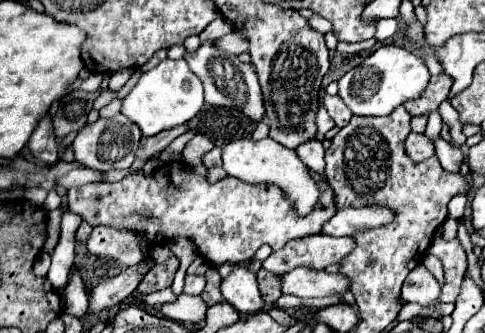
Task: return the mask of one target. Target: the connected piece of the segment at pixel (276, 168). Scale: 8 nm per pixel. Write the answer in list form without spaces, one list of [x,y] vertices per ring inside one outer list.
[[[266,137],[262,141],[254,139],[238,139],[222,147],[222,167],[228,175],[248,181],[248,183],[274,183],[278,185],[296,205],[298,215],[308,215],[314,205],[318,203],[320,191],[316,183],[312,181],[306,165],[298,159],[298,155],[292,149],[286,149],[284,145],[278,145],[274,139]]]

